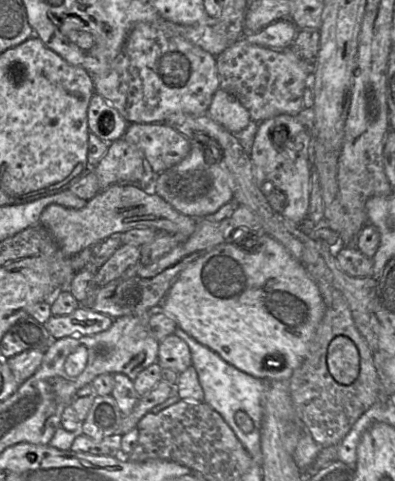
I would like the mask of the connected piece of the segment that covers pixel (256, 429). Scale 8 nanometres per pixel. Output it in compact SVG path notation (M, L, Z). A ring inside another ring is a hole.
M176 328L173 334L184 340L190 348L192 365L197 371L199 382L204 392L204 402L220 414L250 454L253 463L262 464L263 456L260 444L260 430L263 408L261 406L261 399L268 381L262 381L236 369L225 362L218 354L200 344L181 328ZM238 411L247 413L251 418L254 425L251 432L244 432L237 424L235 415Z

